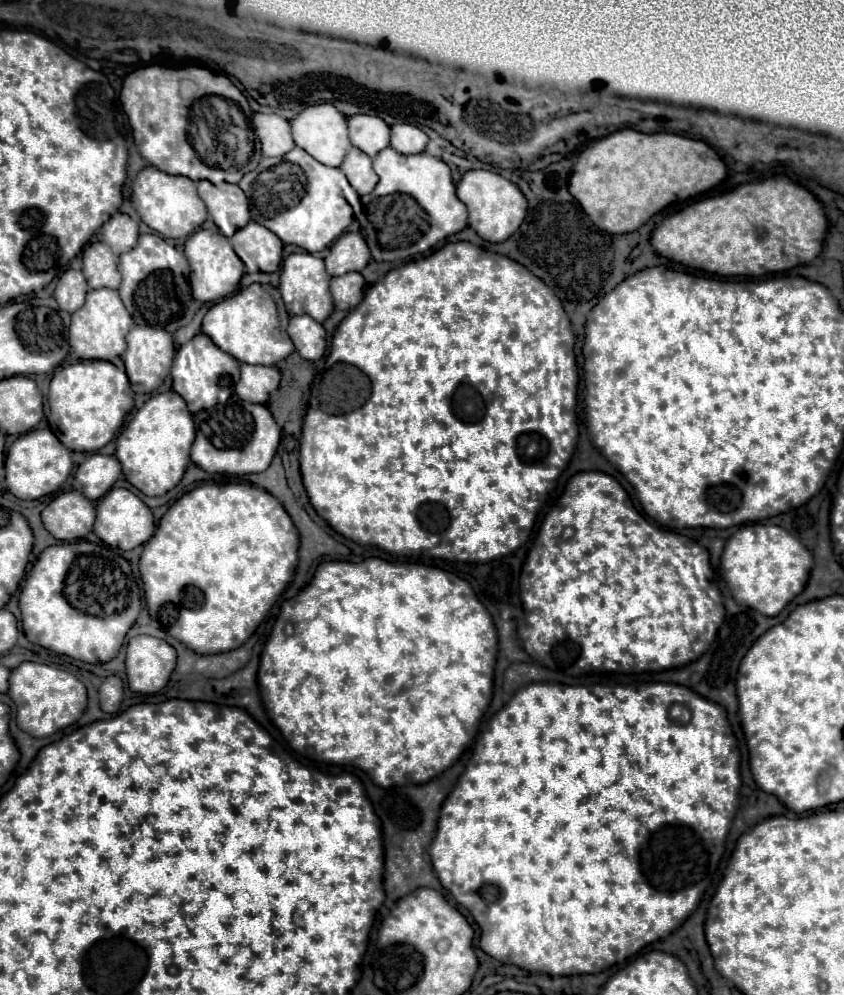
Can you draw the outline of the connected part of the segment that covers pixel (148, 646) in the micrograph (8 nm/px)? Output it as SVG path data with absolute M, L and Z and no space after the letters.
M151 635L131 637L125 657L129 689L145 695L161 691L175 669L175 661L177 653L167 641Z

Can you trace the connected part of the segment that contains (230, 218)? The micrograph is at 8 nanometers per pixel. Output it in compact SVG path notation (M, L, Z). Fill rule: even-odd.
M199 181L199 197L205 201L211 219L225 237L233 237L233 233L245 227L251 219L249 201L239 185L213 185L209 181Z

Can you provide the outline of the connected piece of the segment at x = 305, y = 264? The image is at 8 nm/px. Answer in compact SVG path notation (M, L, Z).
M293 253L283 261L281 269L281 285L279 291L283 295L285 307L291 315L311 315L315 321L325 321L333 311L333 297L329 291L331 275L325 271L325 263L321 257L311 253Z

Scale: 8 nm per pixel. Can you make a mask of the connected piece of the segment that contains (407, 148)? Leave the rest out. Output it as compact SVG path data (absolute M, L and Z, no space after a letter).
M397 123L391 127L391 147L397 153L403 153L403 155L421 153L425 149L427 141L429 141L427 135L415 125Z

